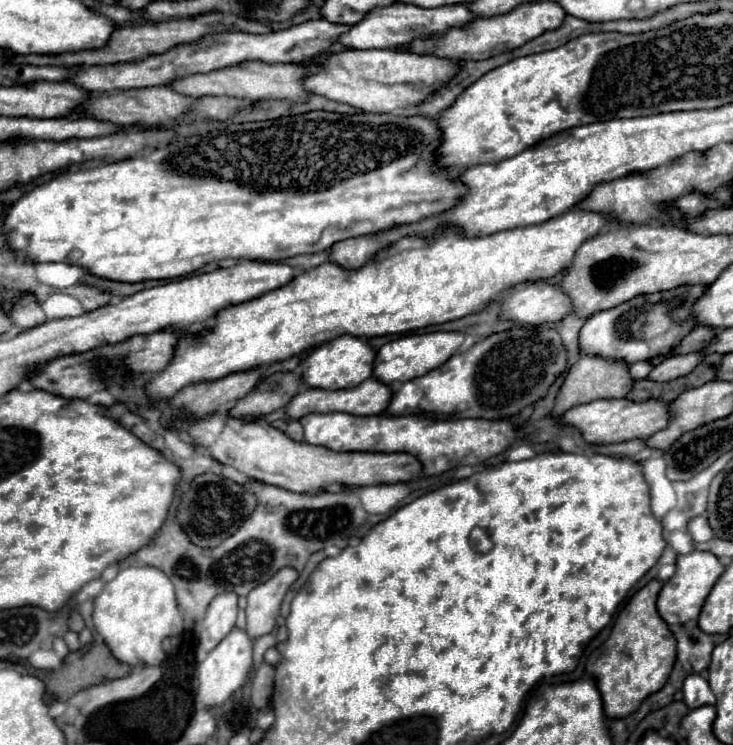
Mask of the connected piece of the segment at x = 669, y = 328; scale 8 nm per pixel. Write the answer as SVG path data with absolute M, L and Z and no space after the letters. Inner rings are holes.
M683 285L671 291L637 295L635 299L621 303L619 307L591 315L579 333L581 353L601 355L607 359L621 359L627 363L667 357L671 349L677 347L681 339L697 325L695 317L691 315L691 303L695 303L695 299L703 295L703 291L707 291L707 285Z

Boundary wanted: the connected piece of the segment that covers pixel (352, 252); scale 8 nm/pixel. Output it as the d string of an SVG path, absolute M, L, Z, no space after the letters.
M377 233L377 235L367 235L367 237L357 237L357 239L345 239L339 241L331 247L331 261L339 263L343 267L361 267L363 261L371 259L381 247L391 245L391 235L389 233Z

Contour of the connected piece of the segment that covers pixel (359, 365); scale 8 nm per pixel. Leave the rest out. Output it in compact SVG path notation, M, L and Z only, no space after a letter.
M341 335L321 347L317 347L305 361L303 361L303 381L309 387L317 389L345 389L345 387L357 387L365 379L373 375L373 363L375 363L377 351L363 339L353 335Z

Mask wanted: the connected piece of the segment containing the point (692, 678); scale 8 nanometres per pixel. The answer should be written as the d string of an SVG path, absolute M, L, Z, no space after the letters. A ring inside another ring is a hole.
M689 675L685 679L683 695L685 695L683 701L689 709L697 709L703 705L715 705L715 695L713 695L707 679L701 675Z

